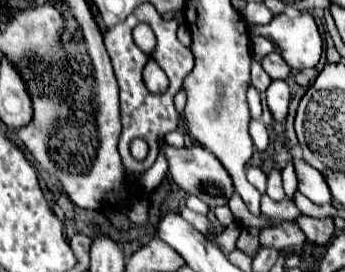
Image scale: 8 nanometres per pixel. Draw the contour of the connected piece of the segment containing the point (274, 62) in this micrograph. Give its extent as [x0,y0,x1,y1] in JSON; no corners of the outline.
[262,51,290,79]

